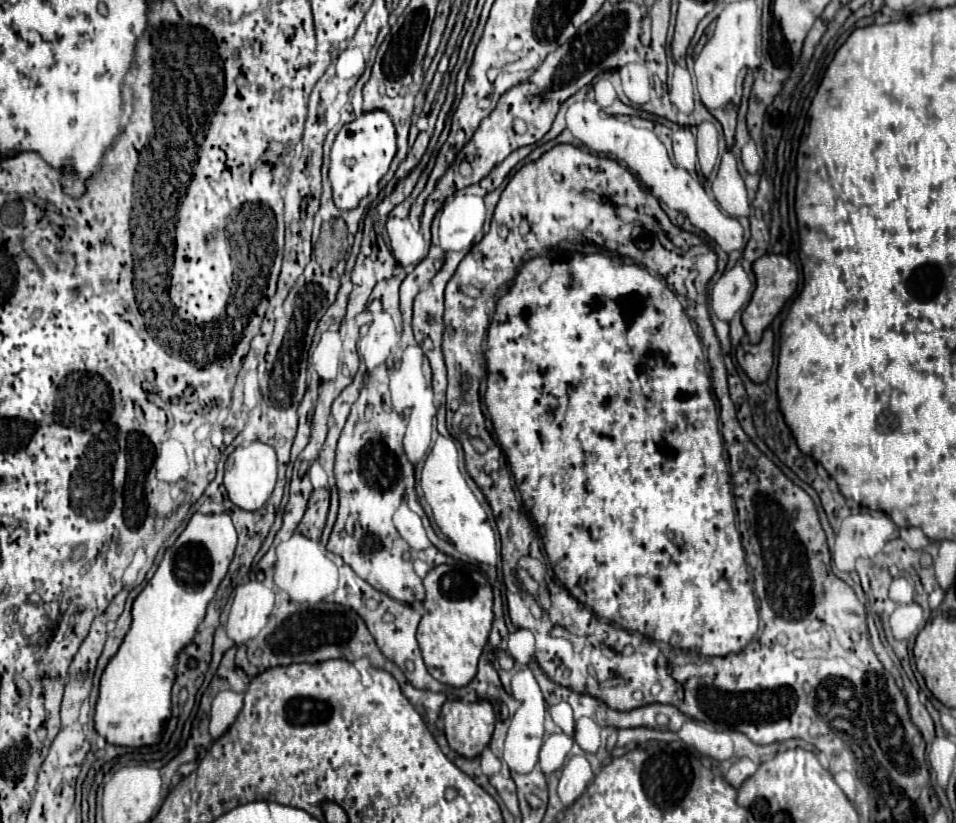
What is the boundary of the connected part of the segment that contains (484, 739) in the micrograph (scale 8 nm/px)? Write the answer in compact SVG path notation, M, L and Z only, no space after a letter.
M454 699L442 707L440 717L444 719L448 745L458 755L474 759L488 747L496 721L490 701L480 699L476 703L462 703Z

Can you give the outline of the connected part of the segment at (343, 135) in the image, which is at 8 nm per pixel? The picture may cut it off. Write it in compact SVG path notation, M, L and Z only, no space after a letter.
M382 111L364 113L352 123L346 123L338 131L330 153L330 183L336 207L346 211L356 209L358 203L368 195L370 187L378 185L382 175L386 175L394 155L396 155L396 131L388 113Z

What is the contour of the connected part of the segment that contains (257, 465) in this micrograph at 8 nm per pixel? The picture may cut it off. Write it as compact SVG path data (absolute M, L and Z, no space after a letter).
M260 441L236 447L226 459L224 485L228 491L228 499L236 507L244 511L260 509L270 499L274 485L276 485L276 451L270 449L270 445L260 443Z

